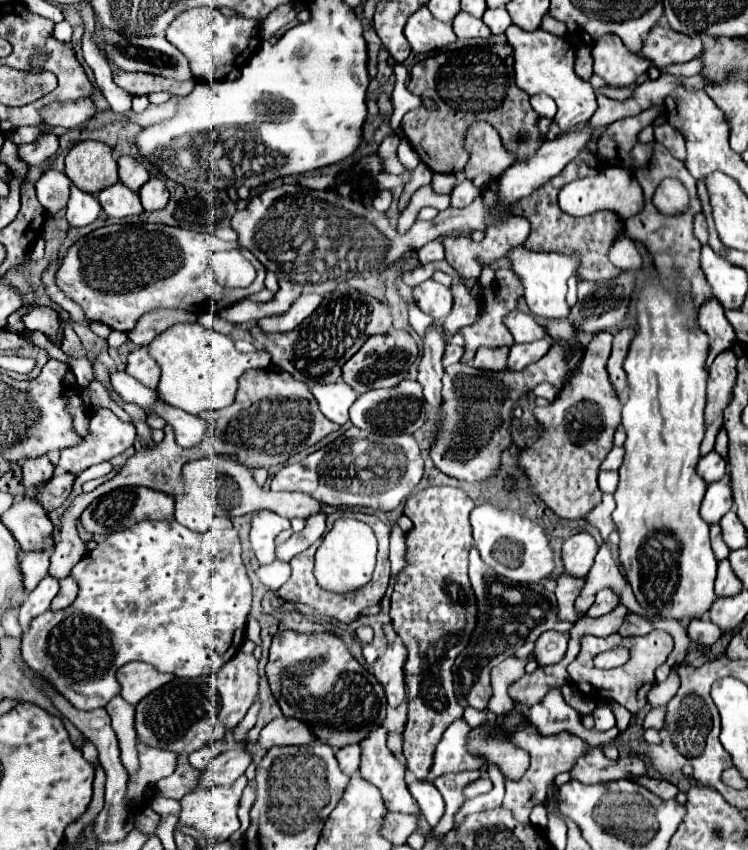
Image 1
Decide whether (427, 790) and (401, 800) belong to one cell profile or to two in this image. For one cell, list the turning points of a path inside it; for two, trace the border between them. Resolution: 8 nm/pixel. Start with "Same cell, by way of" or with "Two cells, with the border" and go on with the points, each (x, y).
Two cells, with the border (408, 786), (410, 794), (417, 802), (420, 812), (424, 815), (424, 820), (434, 828)

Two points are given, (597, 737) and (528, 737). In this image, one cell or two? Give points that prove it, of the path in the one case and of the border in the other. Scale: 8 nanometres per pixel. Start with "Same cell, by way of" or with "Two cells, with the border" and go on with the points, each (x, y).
Two cells, with the border (525, 723), (531, 724), (531, 727), (534, 727), (537, 733), (542, 736), (551, 736), (568, 731), (588, 740), (591, 745)

